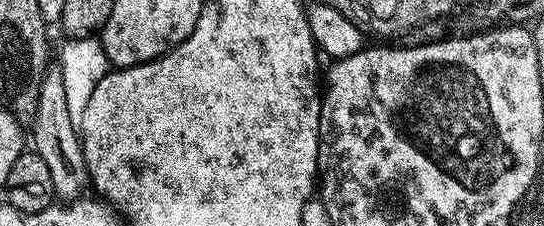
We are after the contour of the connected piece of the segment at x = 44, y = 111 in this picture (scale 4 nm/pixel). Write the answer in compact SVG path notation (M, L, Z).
M49 66L48 71L42 77L42 85L38 89L36 114L31 123L31 146L36 154L42 157L42 161L46 161L46 166L50 168L50 178L54 181L57 196L64 201L81 198L85 194L84 186L87 188L90 183L88 166L84 160L84 150L80 144L77 120L70 117L70 109L66 106L66 85L62 85L62 73L59 66Z

